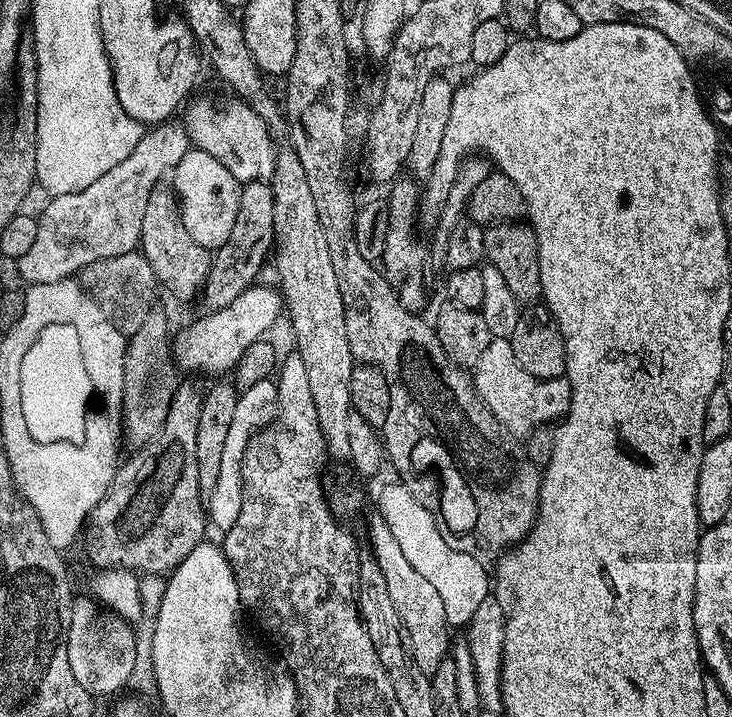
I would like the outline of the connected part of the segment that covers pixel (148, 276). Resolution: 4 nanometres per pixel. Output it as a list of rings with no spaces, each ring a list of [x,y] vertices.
[[[139,250],[118,254],[118,258],[102,258],[98,262],[90,262],[90,266],[78,273],[78,279],[85,290],[102,305],[113,326],[126,338],[131,338],[157,307],[156,275],[154,270],[150,270],[150,262],[146,262],[143,252]]]

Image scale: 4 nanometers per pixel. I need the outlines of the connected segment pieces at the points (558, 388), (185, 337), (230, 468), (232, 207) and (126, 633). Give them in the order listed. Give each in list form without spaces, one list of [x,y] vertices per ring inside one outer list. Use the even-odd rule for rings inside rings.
[[[492,339],[476,365],[479,367],[480,392],[504,422],[505,433],[524,438],[536,428],[559,421],[567,413],[572,401],[572,387],[568,379],[559,376],[539,380],[534,378],[534,374],[522,370],[522,366],[518,366],[518,358],[514,358],[511,339]]]
[[[260,282],[253,284],[252,287],[246,289],[245,292],[238,294],[238,298],[234,298],[234,302],[230,302],[230,306],[209,311],[207,314],[204,314],[208,316],[202,317],[201,320],[194,321],[185,332],[180,332],[177,336],[175,333],[174,339],[170,344],[170,356],[172,352],[173,358],[176,359],[176,361],[174,361],[175,367],[179,369],[181,373],[231,373],[233,369],[235,369],[238,358],[242,358],[246,346],[258,342],[265,334],[268,334],[268,331],[275,326],[276,319],[282,316],[282,297],[275,287],[263,288],[262,284],[263,283]]]
[[[271,379],[254,382],[254,386],[243,389],[238,395],[238,406],[234,406],[234,418],[226,433],[226,446],[222,449],[222,463],[218,469],[218,482],[214,490],[206,496],[206,516],[220,534],[228,532],[234,522],[238,522],[238,510],[242,510],[242,454],[252,437],[276,418],[276,385]]]
[[[193,147],[177,162],[170,176],[176,190],[176,199],[180,202],[180,217],[194,242],[198,246],[215,250],[223,246],[234,230],[234,218],[238,218],[238,198],[242,187],[239,180],[222,166],[210,154],[201,148]]]
[[[91,597],[75,599],[67,638],[70,670],[73,671],[78,684],[94,698],[114,694],[122,689],[128,680],[131,681],[134,678],[134,662],[137,656],[133,627],[119,618],[111,618],[107,624],[99,624],[97,609],[99,610],[99,607]]]

